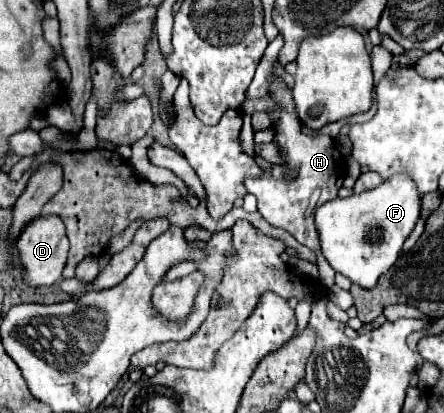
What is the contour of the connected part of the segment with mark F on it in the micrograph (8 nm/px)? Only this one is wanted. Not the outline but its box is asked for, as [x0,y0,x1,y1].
[316,175,420,289]

